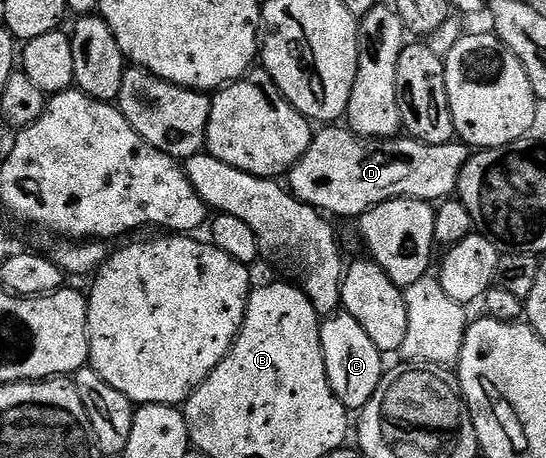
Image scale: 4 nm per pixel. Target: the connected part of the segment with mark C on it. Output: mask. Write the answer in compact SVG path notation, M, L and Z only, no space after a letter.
M345 312L329 314L322 319L319 339L331 391L349 412L362 411L363 406L369 404L373 392L377 392L377 384L381 384L385 355L379 351L377 344L373 344L373 340L369 340L365 328L361 328L361 324Z

